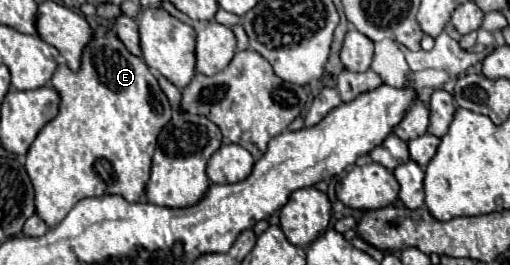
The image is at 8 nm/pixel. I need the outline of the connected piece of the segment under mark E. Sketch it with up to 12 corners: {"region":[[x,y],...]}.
{"region":[[107,26],[61,62],[25,170],[53,228],[145,194],[171,104]]}

